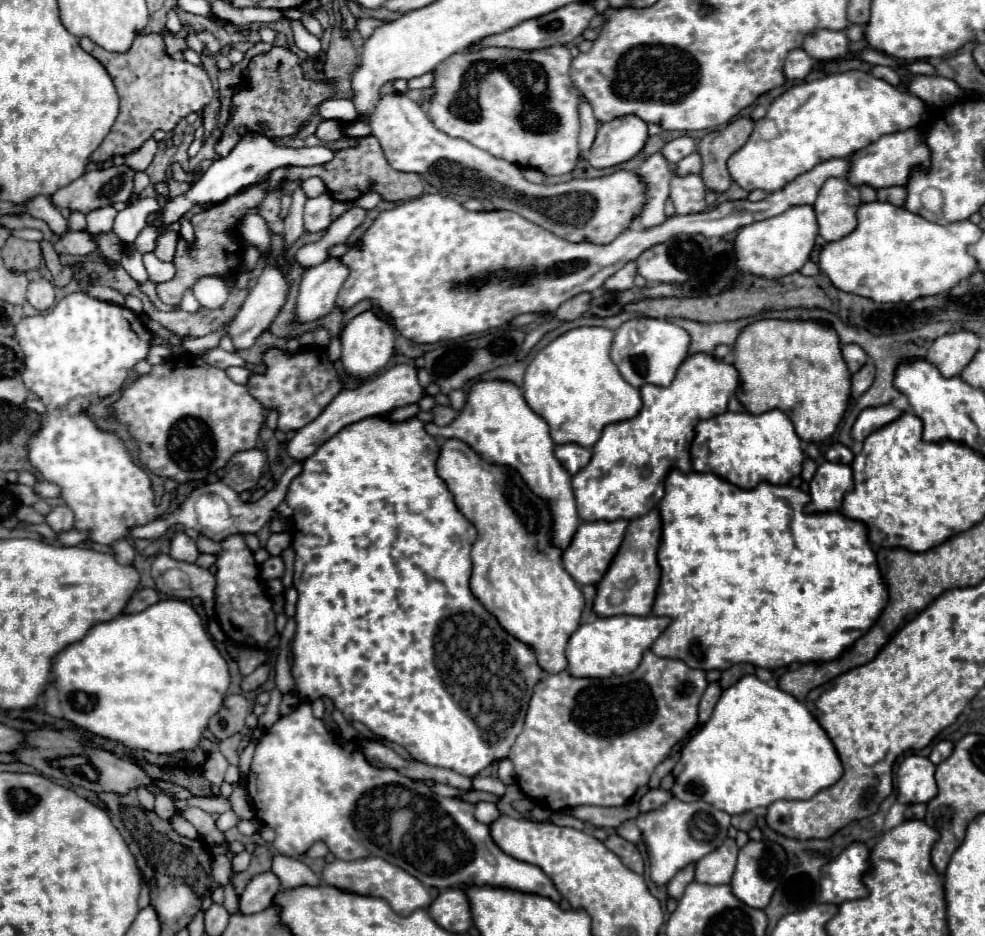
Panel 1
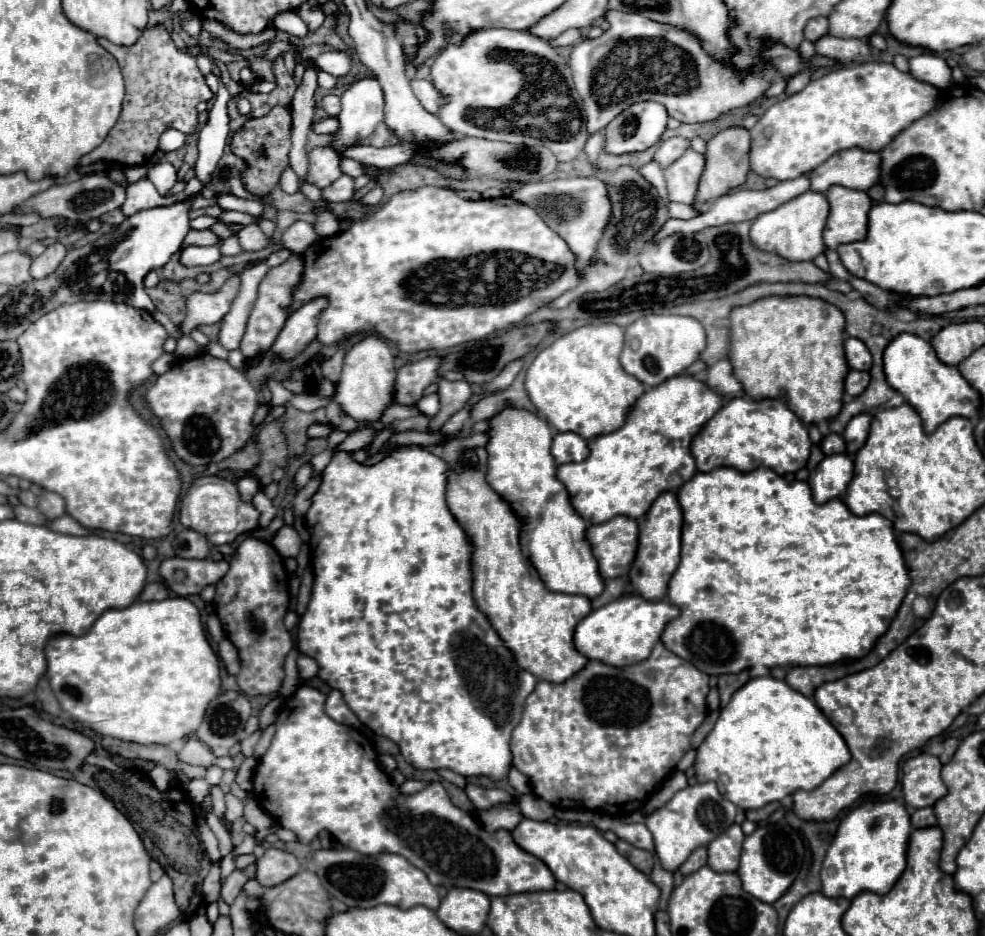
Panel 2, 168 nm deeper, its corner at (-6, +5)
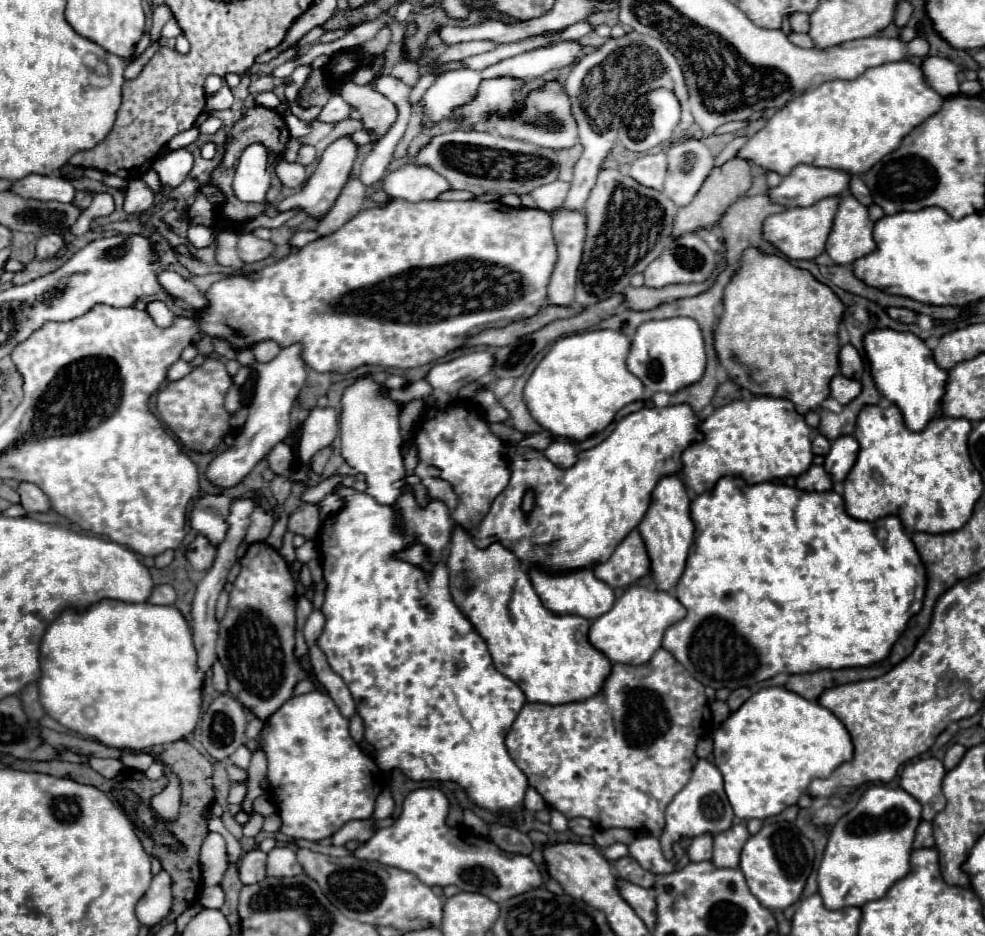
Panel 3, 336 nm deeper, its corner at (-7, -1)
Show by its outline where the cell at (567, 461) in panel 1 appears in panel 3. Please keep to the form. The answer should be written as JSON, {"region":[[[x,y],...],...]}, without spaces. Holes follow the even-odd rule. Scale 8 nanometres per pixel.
{"region":[[[561,441],[551,443],[543,453],[557,467],[571,467],[575,463],[575,459],[577,459],[577,451],[569,443],[561,443]]]}

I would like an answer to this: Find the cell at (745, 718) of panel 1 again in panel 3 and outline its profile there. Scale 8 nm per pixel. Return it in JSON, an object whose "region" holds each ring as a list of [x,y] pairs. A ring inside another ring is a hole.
{"region":[[[765,687],[751,695],[723,725],[713,733],[713,761],[723,771],[725,793],[739,819],[767,819],[795,805],[817,777],[827,777],[839,763],[853,757],[853,743],[843,723],[817,701],[807,701],[785,687]]]}

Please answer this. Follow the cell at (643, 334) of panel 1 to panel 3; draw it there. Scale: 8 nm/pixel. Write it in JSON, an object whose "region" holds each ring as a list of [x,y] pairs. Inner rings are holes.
{"region":[[[689,317],[645,321],[631,339],[627,369],[643,381],[649,395],[657,391],[677,393],[697,383],[705,373],[705,345],[699,325]]]}

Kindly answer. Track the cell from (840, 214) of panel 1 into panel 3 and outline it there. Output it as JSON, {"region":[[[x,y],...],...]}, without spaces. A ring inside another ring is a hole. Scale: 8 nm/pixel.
{"region":[[[845,195],[827,239],[829,257],[839,265],[851,265],[873,253],[875,247],[873,221],[869,219],[867,207],[863,207],[855,197]]]}

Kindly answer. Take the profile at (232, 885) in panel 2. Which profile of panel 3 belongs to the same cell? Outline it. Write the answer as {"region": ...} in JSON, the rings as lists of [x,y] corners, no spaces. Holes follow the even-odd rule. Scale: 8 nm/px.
{"region":[[[253,849],[245,853],[239,861],[239,877],[241,883],[259,883],[265,879],[265,863],[267,863],[267,853],[261,849]]]}

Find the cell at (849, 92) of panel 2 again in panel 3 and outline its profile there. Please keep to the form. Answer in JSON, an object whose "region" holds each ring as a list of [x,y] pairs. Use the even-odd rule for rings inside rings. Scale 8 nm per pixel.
{"region":[[[913,61],[885,63],[867,69],[857,79],[833,79],[801,93],[779,109],[767,125],[739,149],[739,155],[779,175],[787,175],[787,171],[799,163],[863,175],[879,163],[879,159],[895,151],[913,127],[935,115],[941,103],[943,97],[929,87],[919,65]]]}

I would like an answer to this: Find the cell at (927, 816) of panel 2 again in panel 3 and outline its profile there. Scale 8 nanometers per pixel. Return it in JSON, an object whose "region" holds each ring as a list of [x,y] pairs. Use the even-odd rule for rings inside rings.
{"region":[[[921,821],[921,825],[917,827],[917,837],[915,837],[915,849],[931,849],[935,845],[933,839],[933,827],[929,821]]]}

